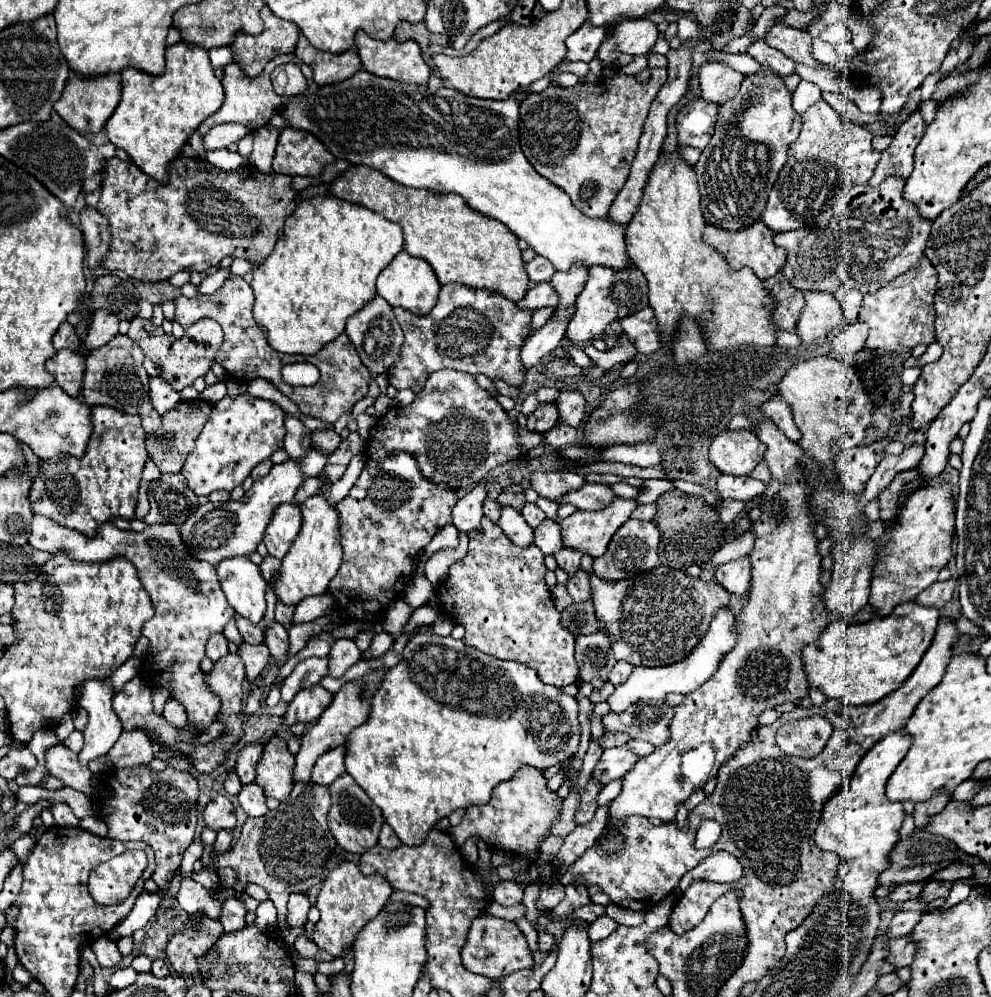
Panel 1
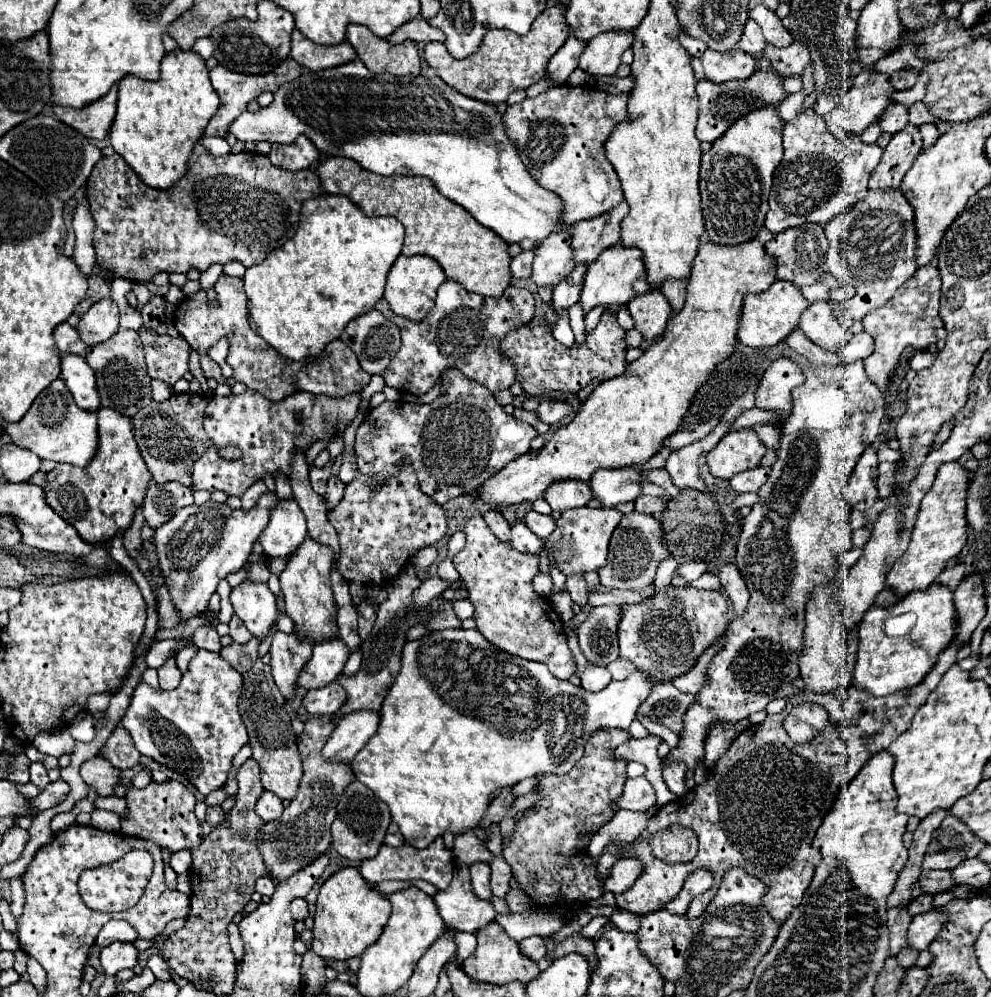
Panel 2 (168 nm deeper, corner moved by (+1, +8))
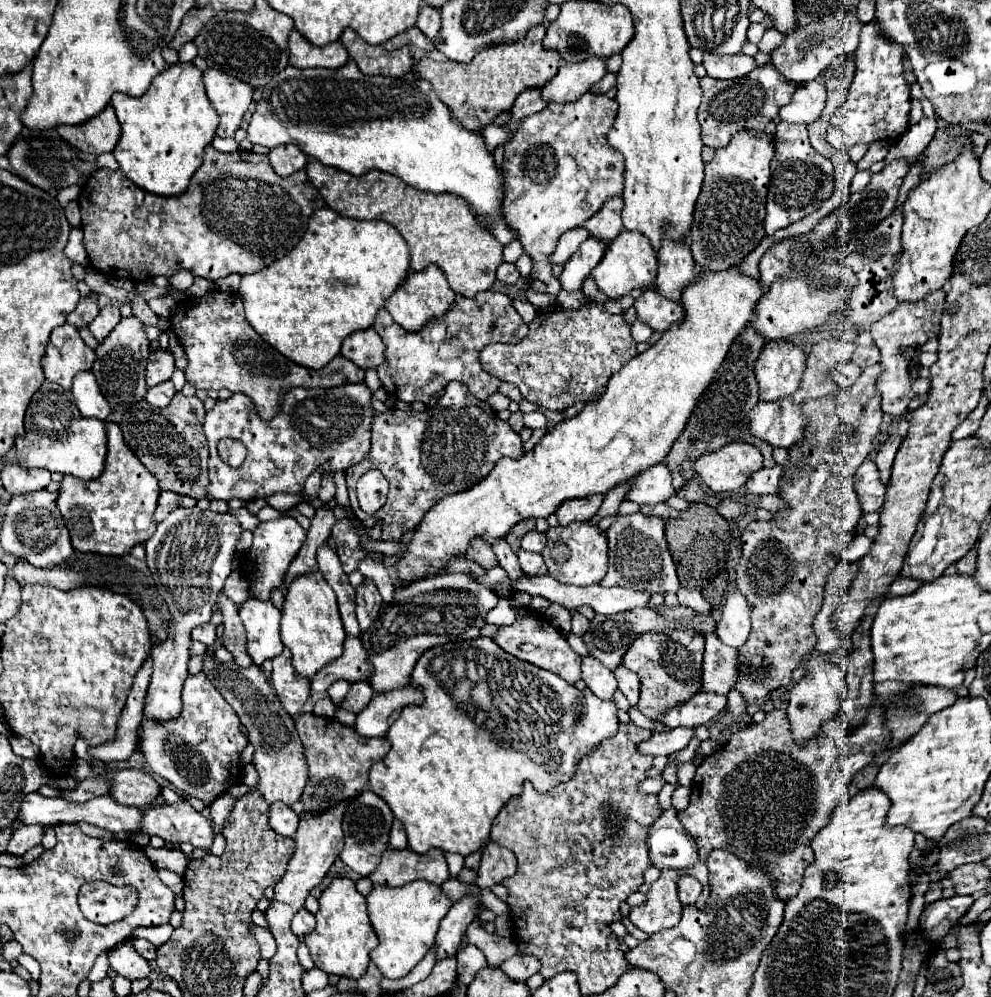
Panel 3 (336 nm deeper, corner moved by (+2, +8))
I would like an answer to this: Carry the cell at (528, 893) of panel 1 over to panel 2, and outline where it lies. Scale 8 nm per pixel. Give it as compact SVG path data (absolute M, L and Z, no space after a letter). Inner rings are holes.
M537 935L523 939L523 941L519 943L519 949L521 949L523 955L527 955L531 961L539 961L539 959L543 959L545 953L547 953L547 947L545 947L545 943L543 943L543 937L537 937Z

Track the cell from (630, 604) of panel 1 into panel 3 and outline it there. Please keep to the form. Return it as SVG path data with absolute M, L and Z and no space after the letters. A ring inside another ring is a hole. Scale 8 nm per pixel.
M674 629L674 631L670 631L670 637L666 637L666 633L636 635L622 659L622 665L628 667L630 671L638 673L638 677L640 677L642 687L640 687L638 709L646 717L650 717L654 721L662 721L662 711L666 711L668 707L674 707L674 703L682 703L690 695L694 695L698 691L698 683L700 683L700 675L702 675L702 655L704 655L704 635L694 633L692 629L686 629L686 631Z

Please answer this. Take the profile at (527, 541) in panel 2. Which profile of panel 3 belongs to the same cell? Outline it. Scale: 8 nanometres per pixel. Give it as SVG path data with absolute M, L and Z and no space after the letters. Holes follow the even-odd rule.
M520 547L516 555L518 555L520 567L524 569L526 575L546 575L546 563L544 563L544 559L542 559L540 553L524 551L524 549Z

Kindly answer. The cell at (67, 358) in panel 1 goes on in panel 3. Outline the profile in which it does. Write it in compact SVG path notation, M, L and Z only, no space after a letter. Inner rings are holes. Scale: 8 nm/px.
M80 371L74 377L72 395L74 395L76 405L82 415L96 417L102 421L110 415L110 405L106 403L104 395L98 391L98 383L96 383L92 371Z

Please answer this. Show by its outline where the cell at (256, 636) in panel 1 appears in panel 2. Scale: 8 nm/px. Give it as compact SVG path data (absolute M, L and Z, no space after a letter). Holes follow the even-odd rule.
M233 615L231 621L229 621L229 637L233 639L233 643L241 643L243 645L243 643L249 643L253 635L247 631L243 621L237 615Z

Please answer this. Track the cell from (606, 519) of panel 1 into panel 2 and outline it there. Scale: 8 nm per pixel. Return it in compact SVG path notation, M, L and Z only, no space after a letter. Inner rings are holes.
M579 507L569 509L561 515L561 519L555 525L555 531L545 539L545 549L549 553L549 561L563 573L563 575L575 575L575 573L587 573L587 571L599 571L607 561L607 547L613 529L621 521L623 513L603 507L603 509L591 509L591 507Z

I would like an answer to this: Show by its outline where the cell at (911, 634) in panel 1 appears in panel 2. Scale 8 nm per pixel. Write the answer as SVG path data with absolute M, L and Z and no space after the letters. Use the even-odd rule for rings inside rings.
M933 583L925 591L909 593L891 611L890 608L873 605L862 620L859 629L859 653L853 669L853 685L857 689L867 689L875 697L889 695L921 683L923 675L927 675L927 671L931 671L931 667L935 665L939 651L945 651L957 635L957 611L953 605L953 591L939 583Z

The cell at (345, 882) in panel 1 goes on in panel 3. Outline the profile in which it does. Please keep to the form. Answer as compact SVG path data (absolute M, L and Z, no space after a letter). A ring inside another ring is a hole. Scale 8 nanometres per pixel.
M336 877L322 891L322 897L318 899L318 903L320 903L320 909L316 913L318 925L312 933L304 937L304 943L310 949L314 965L328 975L336 973L336 975L358 979L370 963L368 953L378 945L378 937L368 919L366 897L356 889L356 883L352 879Z

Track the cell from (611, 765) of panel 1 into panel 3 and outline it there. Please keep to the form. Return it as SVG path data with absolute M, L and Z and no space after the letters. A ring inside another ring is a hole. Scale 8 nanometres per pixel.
M676 727L668 733L652 733L648 741L642 741L636 745L638 753L642 755L670 755L688 745L688 741L694 737L694 729Z

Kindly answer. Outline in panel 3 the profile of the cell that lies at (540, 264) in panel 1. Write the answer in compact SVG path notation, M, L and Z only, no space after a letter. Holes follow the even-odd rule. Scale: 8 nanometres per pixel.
M502 263L502 265L498 267L496 275L498 275L498 279L500 279L502 283L508 283L508 285L514 285L514 283L520 279L520 271L518 271L518 267L516 267L514 263Z

